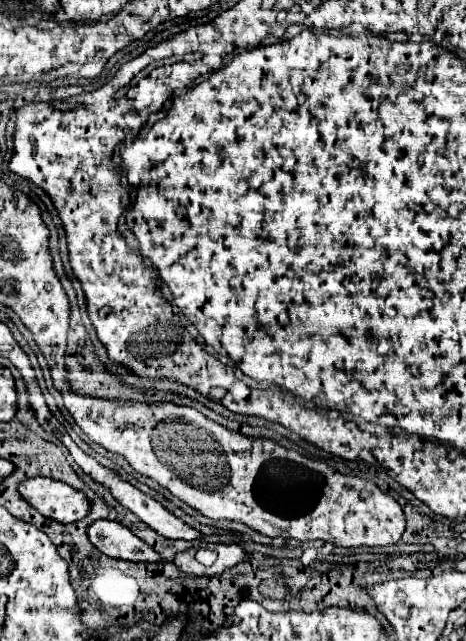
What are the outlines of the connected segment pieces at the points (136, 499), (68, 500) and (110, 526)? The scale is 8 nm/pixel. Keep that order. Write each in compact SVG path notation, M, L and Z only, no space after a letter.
M62 433L62 435L60 435L60 441L68 447L70 455L74 457L74 461L78 463L78 467L80 467L88 477L92 477L96 483L108 487L110 493L112 493L112 497L114 497L122 507L126 507L126 509L130 509L134 515L138 515L138 517L140 517L148 527L152 527L156 533L160 533L160 535L164 535L164 537L168 537L168 539L186 539L186 541L192 541L192 539L198 539L198 537L200 537L200 533L198 533L196 529L192 529L192 527L188 527L186 523L182 523L178 517L174 517L170 511L166 511L166 509L164 509L158 501L154 501L150 495L144 495L144 493L138 491L134 485L122 481L114 471L102 467L96 459L92 459L92 457L86 455L82 449L78 449L78 445L70 439L68 433Z
M30 477L18 485L18 493L40 515L58 523L80 521L88 515L90 503L84 493L46 477Z
M98 519L88 527L90 543L108 557L126 559L126 561L160 561L160 555L138 539L128 527L110 521Z

